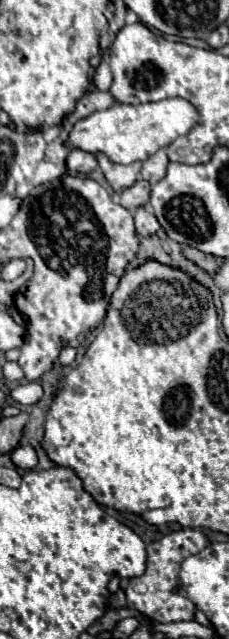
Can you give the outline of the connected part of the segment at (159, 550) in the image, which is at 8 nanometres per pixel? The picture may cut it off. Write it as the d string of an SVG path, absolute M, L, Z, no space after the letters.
M180 529L170 535L164 535L158 541L152 541L146 551L146 571L140 577L130 579L126 587L128 607L138 609L142 615L146 615L154 623L176 623L176 621L192 621L196 613L196 605L188 599L188 595L182 589L178 571L186 557L200 553L204 547L210 545L208 535L204 535L200 529Z

